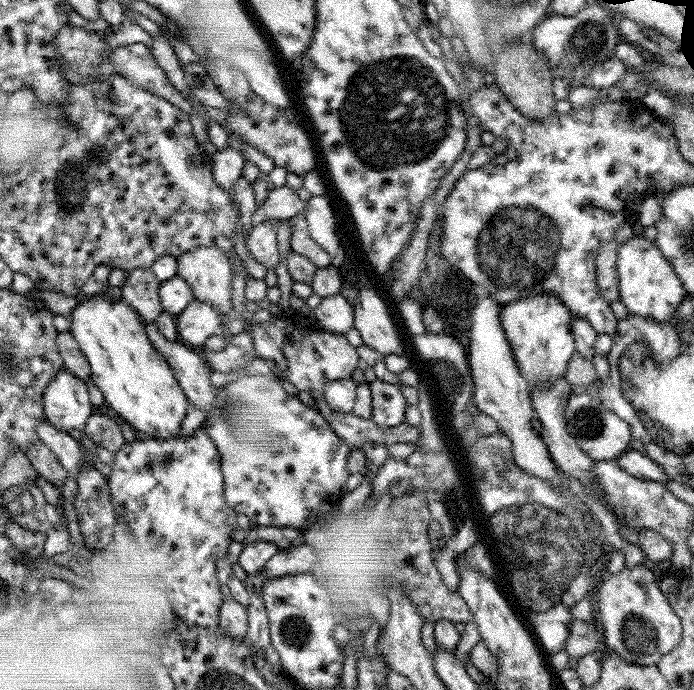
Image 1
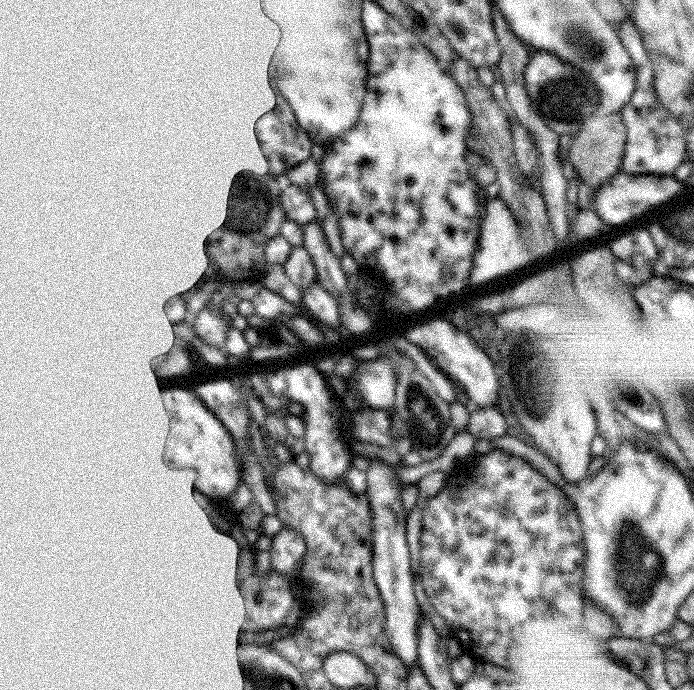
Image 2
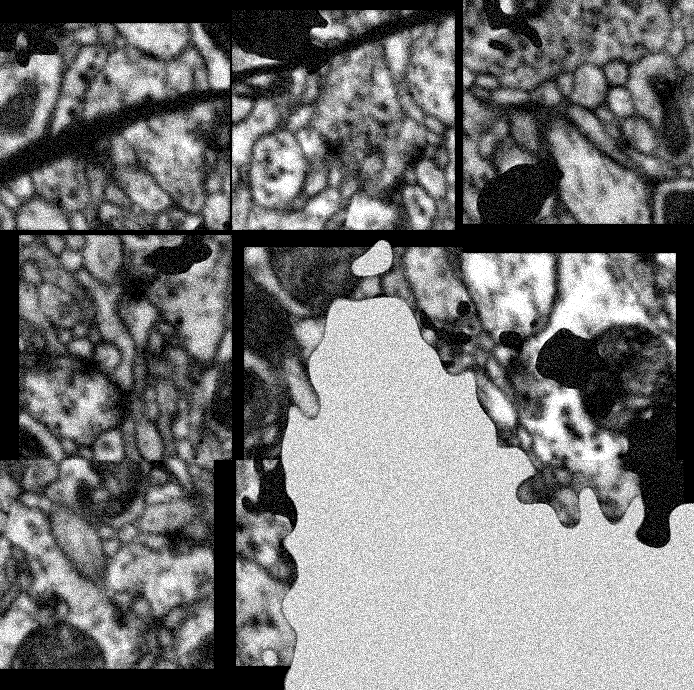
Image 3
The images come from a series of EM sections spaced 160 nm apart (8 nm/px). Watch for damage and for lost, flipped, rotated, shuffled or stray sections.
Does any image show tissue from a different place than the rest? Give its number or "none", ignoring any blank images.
none

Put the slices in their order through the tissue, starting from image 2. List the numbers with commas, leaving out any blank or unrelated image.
2, 3, 1

